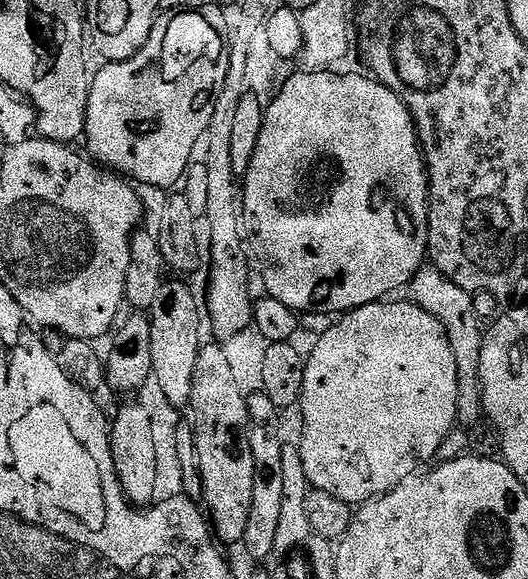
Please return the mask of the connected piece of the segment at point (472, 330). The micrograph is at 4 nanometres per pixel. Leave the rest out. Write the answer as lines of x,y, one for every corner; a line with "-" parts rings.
433,266
419,268
408,285
413,303
418,304
428,314
432,314
446,327
456,354
458,371
458,424
469,426
483,419
482,383
480,382
480,350
484,335
483,325
473,309
473,295
466,292
456,282
452,282
440,269

